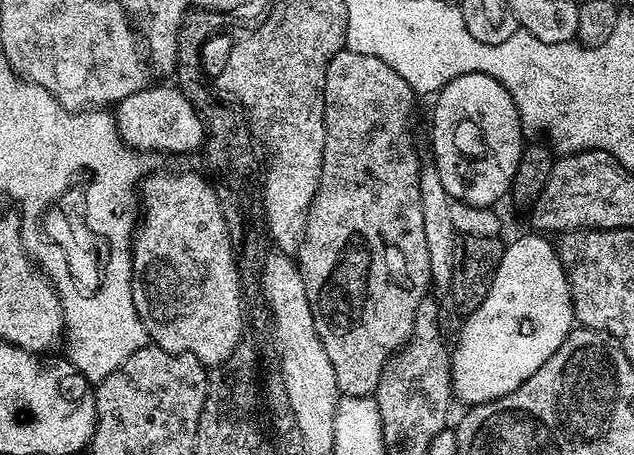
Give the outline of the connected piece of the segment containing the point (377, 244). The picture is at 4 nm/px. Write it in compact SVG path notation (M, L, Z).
M343 47L342 51L334 55L326 71L326 81L324 82L324 122L326 123L326 133L324 134L324 158L322 159L320 186L318 187L314 204L310 207L310 213L306 215L306 237L297 250L296 263L298 272L304 278L304 290L308 294L308 302L312 306L312 314L316 322L316 334L320 334L320 342L324 342L324 350L328 354L328 359L332 362L332 370L336 370L336 386L342 396L370 396L377 393L382 371L390 363L390 357L397 354L410 341L410 335L414 330L414 323L416 322L420 306L423 300L427 299L428 293L432 288L430 267L428 266L428 246L424 239L424 206L420 204L420 174L422 173L424 164L423 161L418 161L418 148L414 145L414 100L416 100L416 94L408 86L408 82L404 82L404 78L400 78L400 74L396 74L396 70L392 70L392 66L388 66L388 62L380 62L380 58L372 58L372 54L356 54L350 48Z

